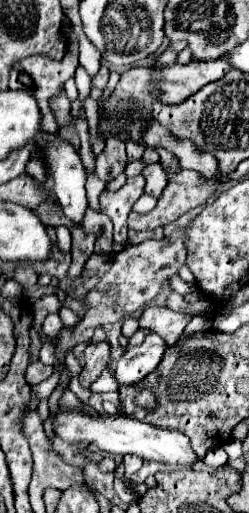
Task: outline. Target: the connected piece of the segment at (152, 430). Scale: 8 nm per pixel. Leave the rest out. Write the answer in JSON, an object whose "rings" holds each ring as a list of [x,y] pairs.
{"rings":[[[57,410],[53,418],[53,430],[65,442],[83,442],[85,446],[95,446],[101,452],[109,452],[109,454],[119,454],[119,456],[137,454],[143,460],[153,460],[169,466],[181,466],[181,468],[191,468],[195,462],[199,462],[197,454],[191,448],[191,440],[187,440],[183,432],[175,428],[161,428],[155,424],[123,418],[123,416],[115,420],[111,416],[89,418],[89,416],[83,416],[81,412]]]}

